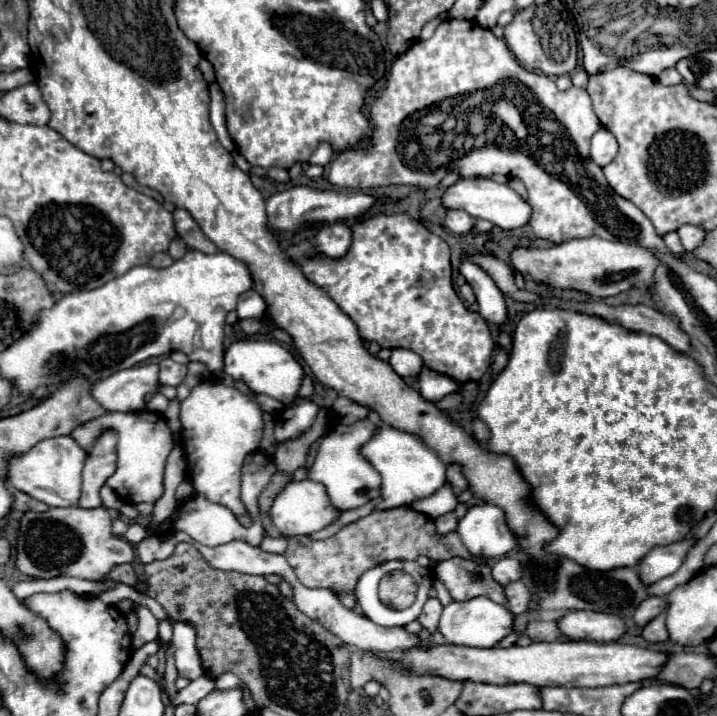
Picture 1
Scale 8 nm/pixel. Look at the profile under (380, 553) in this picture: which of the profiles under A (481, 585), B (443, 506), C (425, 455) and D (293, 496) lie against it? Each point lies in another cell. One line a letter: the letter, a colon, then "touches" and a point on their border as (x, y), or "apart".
A: touches (455, 556)
B: touches (421, 512)
C: touches (393, 507)
D: touches (297, 535)

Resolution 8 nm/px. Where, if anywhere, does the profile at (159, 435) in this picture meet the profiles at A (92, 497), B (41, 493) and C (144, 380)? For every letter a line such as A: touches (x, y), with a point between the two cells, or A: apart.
A: touches (116, 449)
B: touches (78, 443)
C: touches (125, 411)

